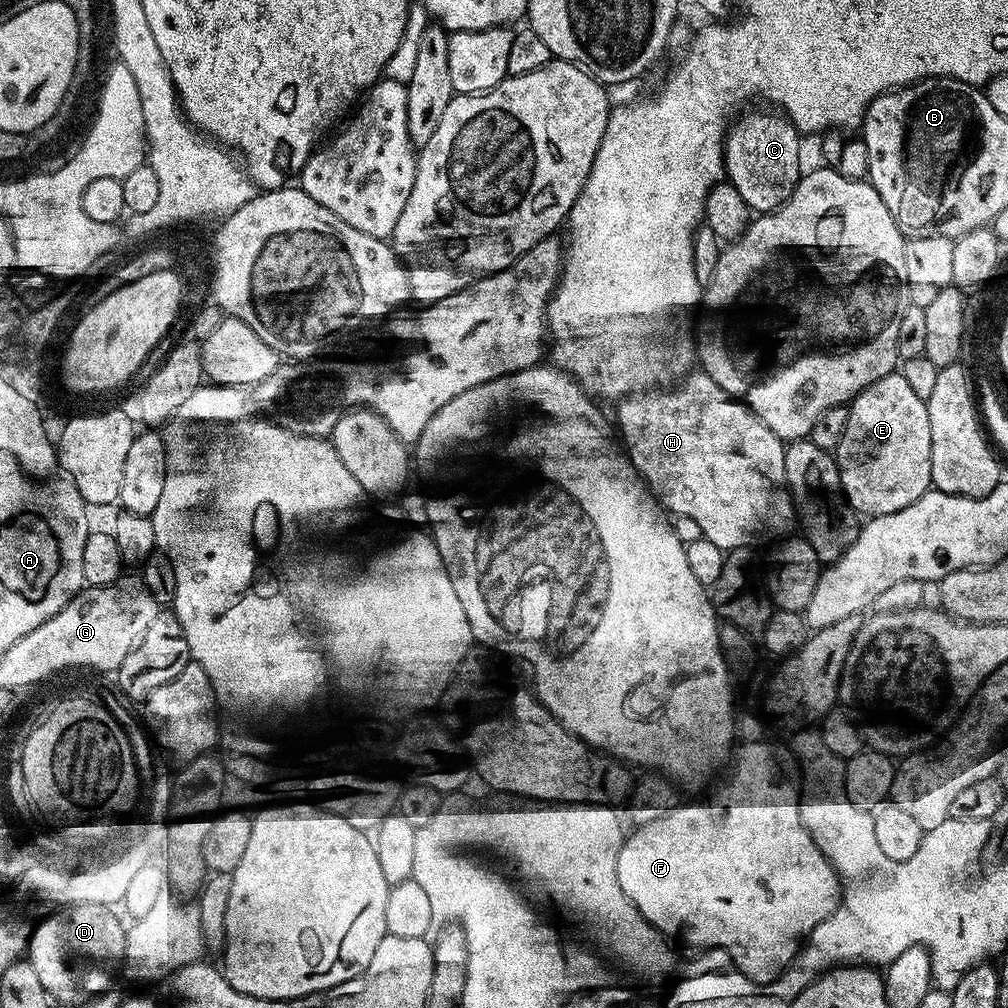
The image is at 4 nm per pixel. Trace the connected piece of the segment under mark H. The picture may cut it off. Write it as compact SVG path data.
M703 370L693 371L683 377L675 386L664 386L659 390L649 390L625 396L623 400L619 401L617 408L620 408L616 412L616 420L620 423L618 436L622 441L623 451L628 459L632 461L632 465L637 472L640 473L641 480L648 485L648 491L669 513L685 516L686 518L694 518L694 522L698 522L698 526L702 526L704 539L714 542L714 546L725 550L748 548L753 546L752 544L758 543L759 540L764 540L767 536L772 536L775 532L782 531L791 520L793 523L792 492L786 482L785 441L781 440L778 434L774 434L774 430L770 430L770 426L766 426L766 422L762 422L762 418L755 416L746 405L738 400L733 400L728 392L722 390L722 386L718 386L718 382L714 382L714 378L707 376Z

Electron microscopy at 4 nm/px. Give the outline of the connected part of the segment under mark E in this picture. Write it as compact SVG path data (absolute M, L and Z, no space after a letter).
M894 370L890 375L878 378L878 382L874 382L870 386L866 386L866 390L862 390L847 405L848 417L846 418L846 431L842 434L842 438L838 442L838 446L834 450L836 457L836 465L840 471L840 491L843 499L856 512L861 512L861 517L871 518L873 516L881 516L882 514L894 514L898 510L902 510L906 506L910 506L910 502L917 500L921 494L932 488L932 467L930 466L930 418L928 417L928 406L925 400L918 398L918 394L914 394L914 389L906 383L906 378L901 376L899 371Z

